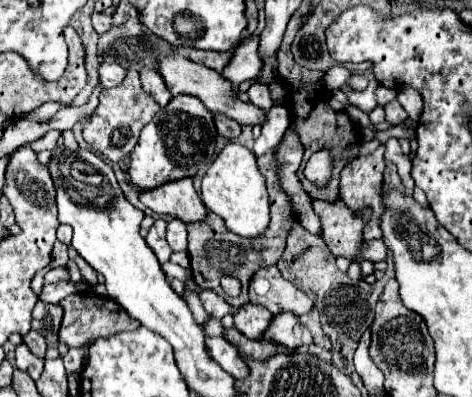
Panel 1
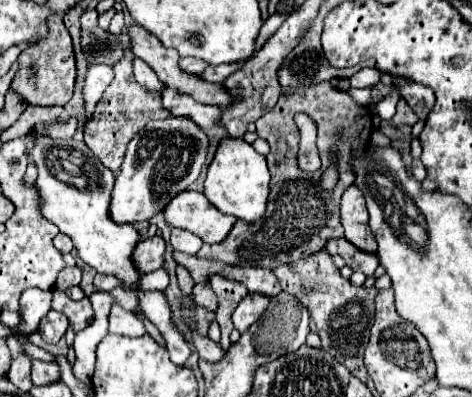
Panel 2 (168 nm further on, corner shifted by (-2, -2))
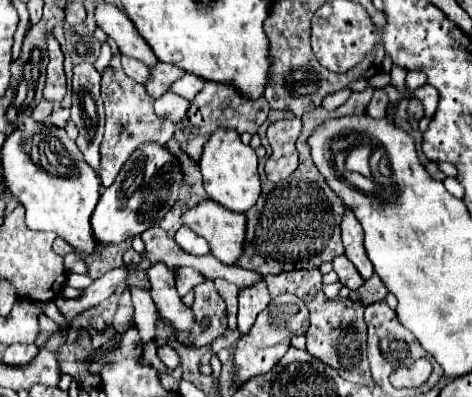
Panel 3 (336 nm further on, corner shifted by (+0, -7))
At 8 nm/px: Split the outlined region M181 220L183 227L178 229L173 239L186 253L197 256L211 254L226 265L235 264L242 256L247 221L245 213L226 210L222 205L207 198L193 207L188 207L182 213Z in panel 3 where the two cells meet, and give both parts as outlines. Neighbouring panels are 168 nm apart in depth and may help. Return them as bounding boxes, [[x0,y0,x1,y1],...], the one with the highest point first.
[[181,199,246,265],[173,226,210,256]]

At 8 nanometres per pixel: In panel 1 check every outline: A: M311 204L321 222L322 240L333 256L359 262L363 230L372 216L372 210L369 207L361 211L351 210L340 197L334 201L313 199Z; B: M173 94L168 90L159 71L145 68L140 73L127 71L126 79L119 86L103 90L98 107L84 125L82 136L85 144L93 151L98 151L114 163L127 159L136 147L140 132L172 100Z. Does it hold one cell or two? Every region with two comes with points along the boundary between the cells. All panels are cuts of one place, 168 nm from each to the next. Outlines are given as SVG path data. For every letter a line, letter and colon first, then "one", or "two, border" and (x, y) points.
A: one
B: two, border (139, 73), (141, 87), (161, 108)

